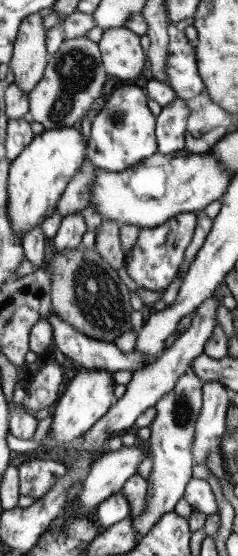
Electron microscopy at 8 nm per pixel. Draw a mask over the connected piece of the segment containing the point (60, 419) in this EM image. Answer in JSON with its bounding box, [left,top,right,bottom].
[47,368,114,444]

